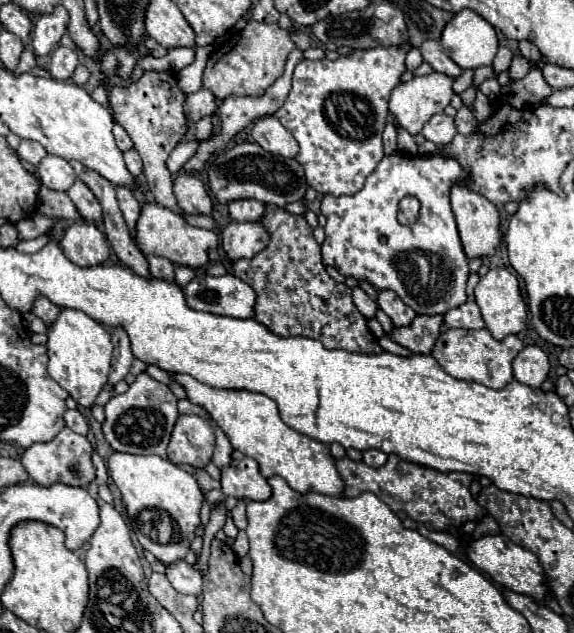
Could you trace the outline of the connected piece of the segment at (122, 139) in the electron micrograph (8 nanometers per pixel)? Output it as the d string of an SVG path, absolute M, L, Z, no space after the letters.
M115 123L115 127L113 127L113 135L115 135L117 147L119 147L121 151L127 151L127 149L131 149L131 147L133 147L133 143L131 143L129 135L125 133L125 129L123 129L121 125L117 125L117 123Z

